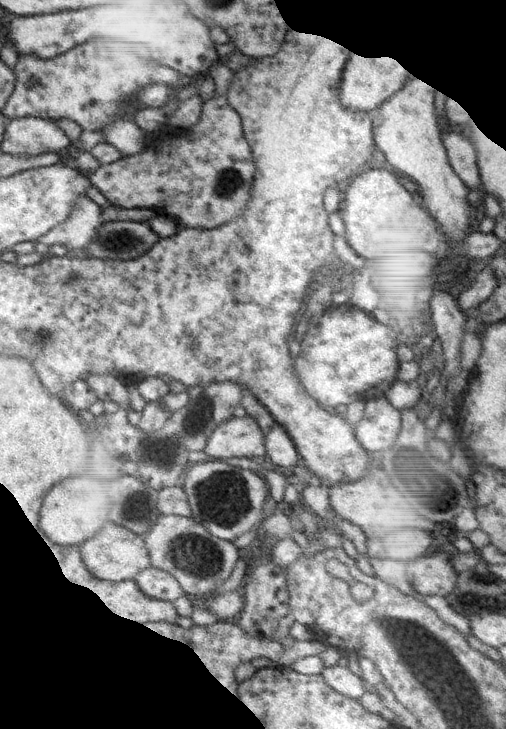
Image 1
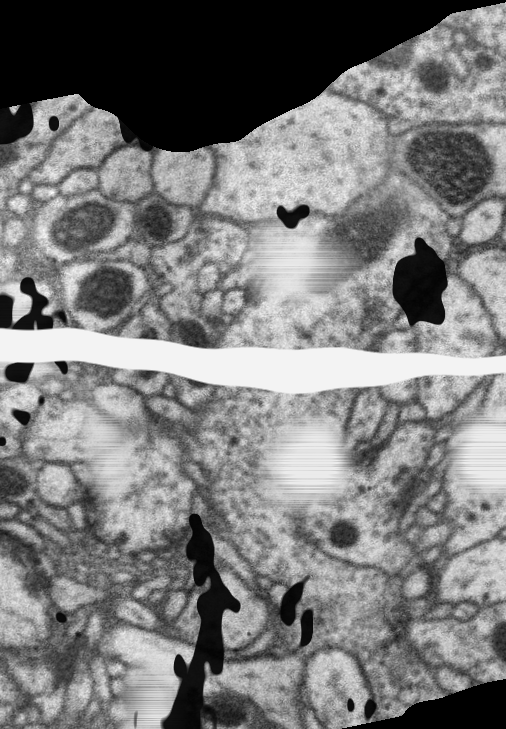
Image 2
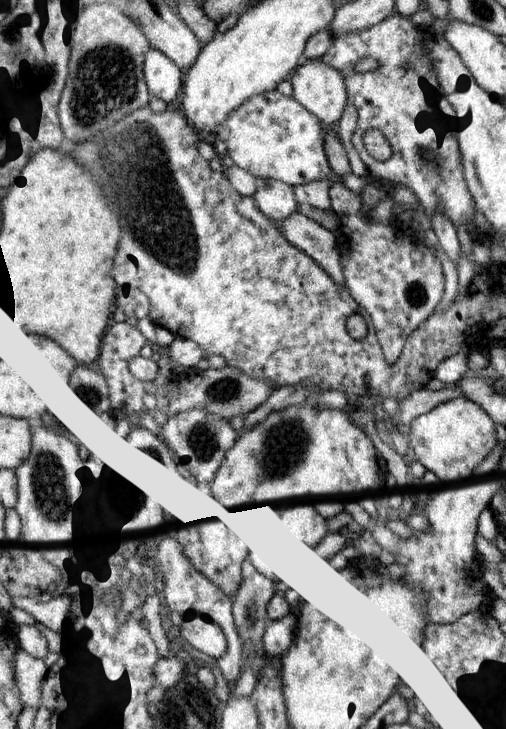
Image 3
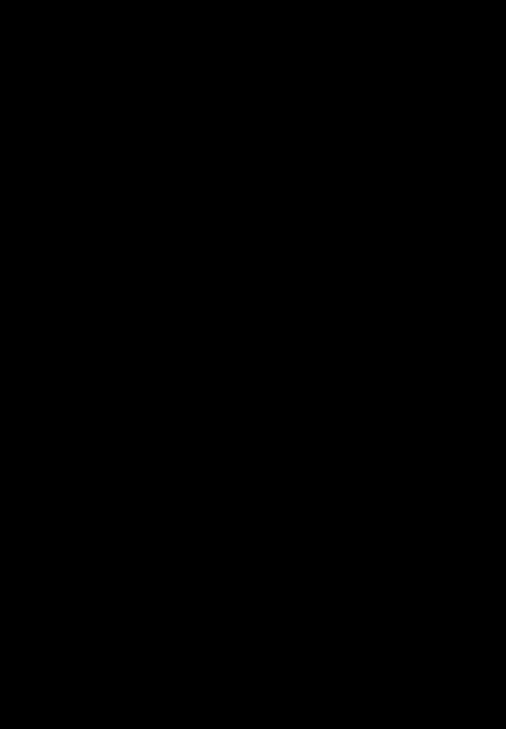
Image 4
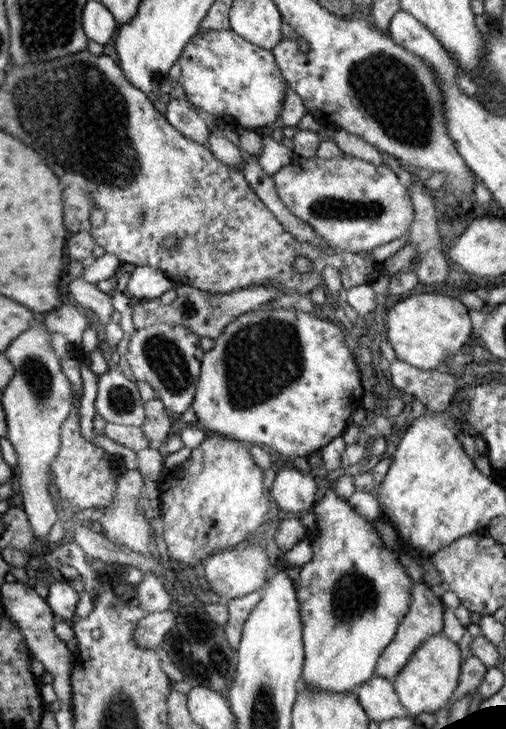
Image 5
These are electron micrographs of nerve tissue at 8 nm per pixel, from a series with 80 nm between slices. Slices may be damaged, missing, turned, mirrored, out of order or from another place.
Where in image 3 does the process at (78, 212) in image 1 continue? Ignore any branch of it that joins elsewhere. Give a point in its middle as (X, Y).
(275, 199)

